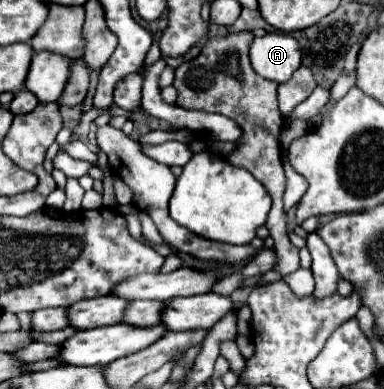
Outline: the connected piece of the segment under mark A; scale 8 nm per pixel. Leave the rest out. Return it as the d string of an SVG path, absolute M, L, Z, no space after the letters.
M266 33L264 37L256 37L252 41L250 61L260 77L276 83L286 83L300 67L300 43L286 33Z

